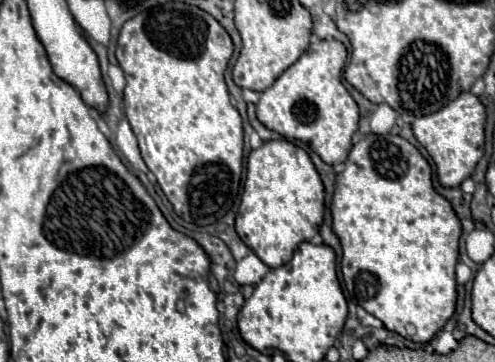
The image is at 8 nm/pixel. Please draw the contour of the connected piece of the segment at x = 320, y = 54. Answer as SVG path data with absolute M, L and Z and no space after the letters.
M320 39L312 41L308 51L292 65L288 67L272 87L260 93L260 101L256 105L258 121L288 141L302 141L310 145L310 149L328 165L344 163L348 157L348 151L352 147L352 133L358 129L358 107L346 87L342 85L342 67L346 61L346 47L340 41L334 39Z

